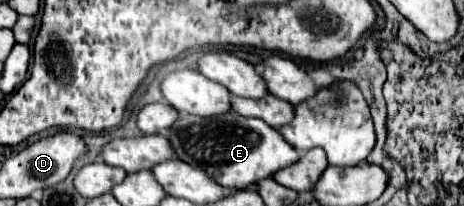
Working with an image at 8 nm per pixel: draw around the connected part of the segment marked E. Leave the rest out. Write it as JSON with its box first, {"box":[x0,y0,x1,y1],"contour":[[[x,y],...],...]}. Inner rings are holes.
{"box":[167,111,299,189],"contour":[[[233,111],[207,119],[181,113],[167,133],[177,159],[207,171],[207,175],[225,189],[245,189],[299,159],[299,153],[279,135],[277,129],[261,119],[241,117]]]}

